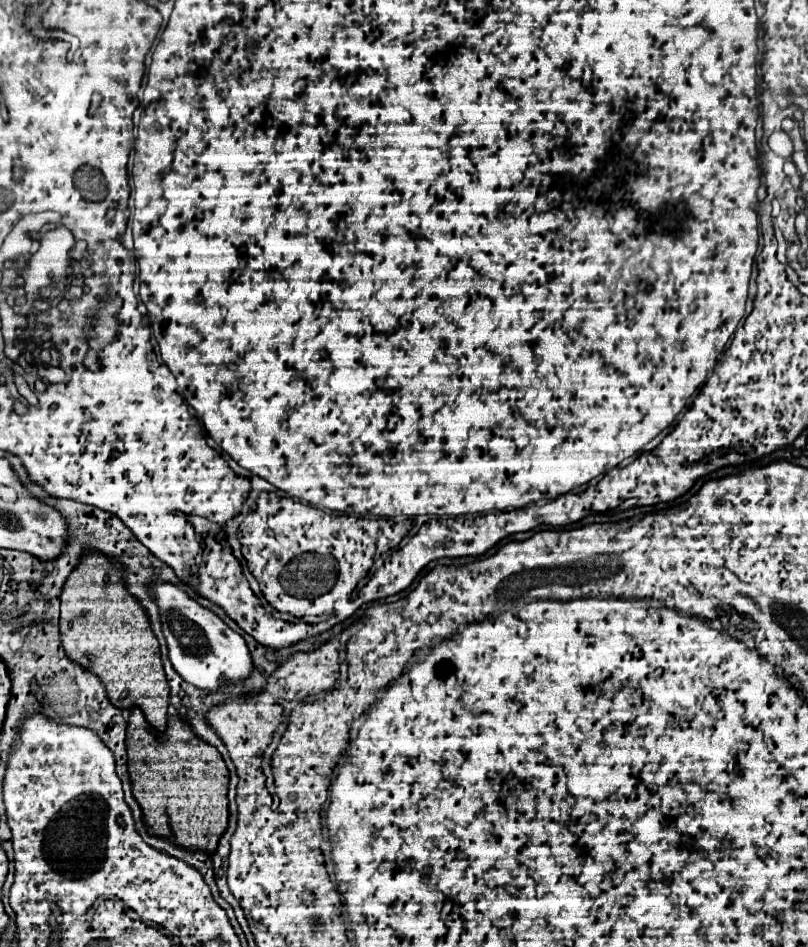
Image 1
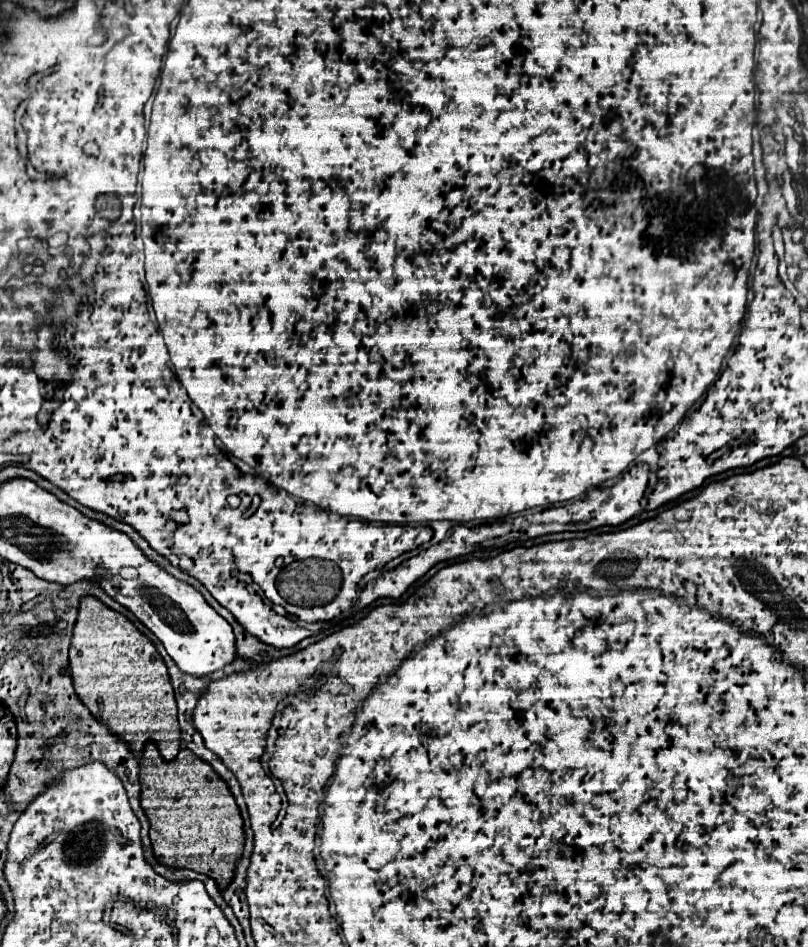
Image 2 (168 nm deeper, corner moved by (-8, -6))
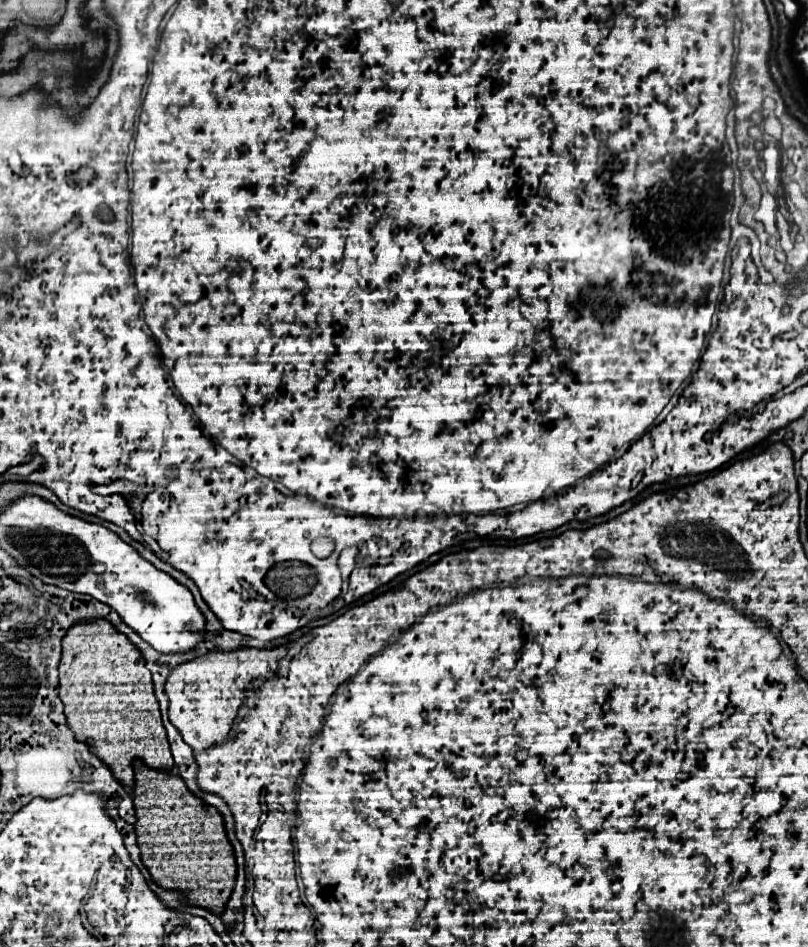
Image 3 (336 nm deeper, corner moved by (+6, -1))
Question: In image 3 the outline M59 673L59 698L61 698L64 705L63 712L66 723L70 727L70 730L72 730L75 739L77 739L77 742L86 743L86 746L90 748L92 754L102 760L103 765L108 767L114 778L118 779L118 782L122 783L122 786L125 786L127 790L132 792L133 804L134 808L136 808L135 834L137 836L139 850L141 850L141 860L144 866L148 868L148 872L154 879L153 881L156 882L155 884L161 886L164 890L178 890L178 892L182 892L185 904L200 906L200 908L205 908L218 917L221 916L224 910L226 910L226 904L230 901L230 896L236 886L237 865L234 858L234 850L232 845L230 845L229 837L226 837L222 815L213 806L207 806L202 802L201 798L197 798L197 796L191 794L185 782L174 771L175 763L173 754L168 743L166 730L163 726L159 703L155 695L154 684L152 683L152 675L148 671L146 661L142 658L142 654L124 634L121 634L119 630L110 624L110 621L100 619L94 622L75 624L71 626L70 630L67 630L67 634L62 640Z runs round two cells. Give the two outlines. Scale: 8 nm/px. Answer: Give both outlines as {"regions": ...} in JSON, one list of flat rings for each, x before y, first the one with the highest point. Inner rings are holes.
{"regions":[[[110,621,75,624,62,640,59,662,59,695,64,705,66,723,77,739,86,743,94,756,102,760,114,778,132,791,135,785,133,765,139,759,148,768,170,772,175,770,173,754,163,726,159,703,155,695,151,672,136,646,114,628]],[[139,759,133,769,135,834,142,863,155,884,164,890,182,892,185,904,200,906,221,916,236,886,237,873,234,850,226,837,222,815,191,794,176,771,154,770]]]}

